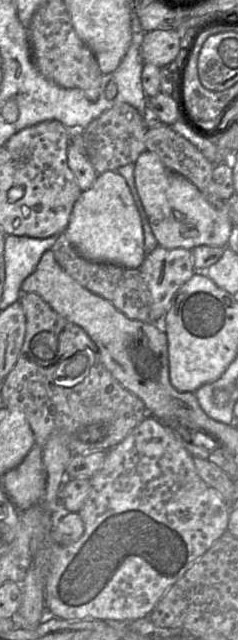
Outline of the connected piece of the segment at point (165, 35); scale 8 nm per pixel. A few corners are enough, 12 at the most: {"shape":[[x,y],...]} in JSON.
{"shape":[[145,32],[143,62],[160,68],[176,58],[181,33]]}

